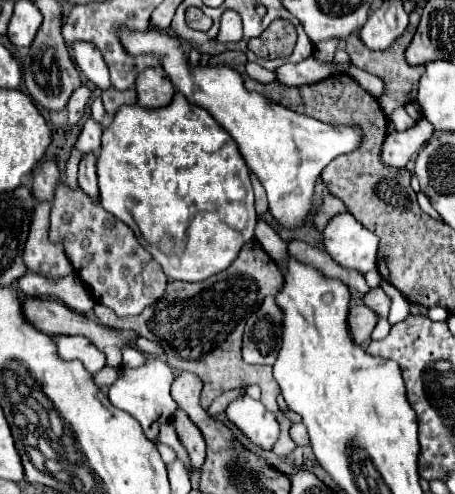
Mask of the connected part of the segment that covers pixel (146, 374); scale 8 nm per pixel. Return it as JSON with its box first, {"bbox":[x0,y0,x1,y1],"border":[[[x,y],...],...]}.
{"bbox":[109,355,177,443],"border":[[[149,355],[147,361],[141,367],[123,367],[119,379],[109,387],[109,401],[127,413],[131,413],[143,427],[145,435],[155,443],[159,435],[159,427],[171,419],[171,415],[177,409],[177,403],[173,401],[169,387],[173,383],[173,369],[159,357]]]}

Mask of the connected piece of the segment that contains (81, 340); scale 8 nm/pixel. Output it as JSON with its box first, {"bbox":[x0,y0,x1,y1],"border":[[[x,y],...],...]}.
{"bbox":[55,335,107,373],"border":[[[57,335],[55,337],[59,355],[65,361],[79,359],[89,373],[101,371],[107,363],[103,363],[103,353],[87,339],[87,337],[69,337],[69,335]]]}

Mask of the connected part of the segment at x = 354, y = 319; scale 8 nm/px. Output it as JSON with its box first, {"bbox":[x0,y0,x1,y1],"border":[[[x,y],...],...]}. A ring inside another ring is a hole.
{"bbox":[349,305,379,345],"border":[[[367,305],[351,307],[351,313],[349,313],[349,329],[351,329],[351,335],[353,335],[355,343],[359,343],[359,345],[369,343],[371,331],[375,329],[377,319],[379,319],[377,313],[373,309],[369,309]]]}

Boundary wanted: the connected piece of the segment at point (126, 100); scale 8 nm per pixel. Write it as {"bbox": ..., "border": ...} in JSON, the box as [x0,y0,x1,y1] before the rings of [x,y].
{"bbox":[101,89,137,117],"border":[[[107,89],[103,91],[101,95],[103,99],[103,105],[105,105],[105,111],[109,117],[115,115],[115,111],[121,107],[121,105],[135,105],[137,103],[137,93],[135,89],[127,89],[127,91],[117,91],[117,89]]]}

